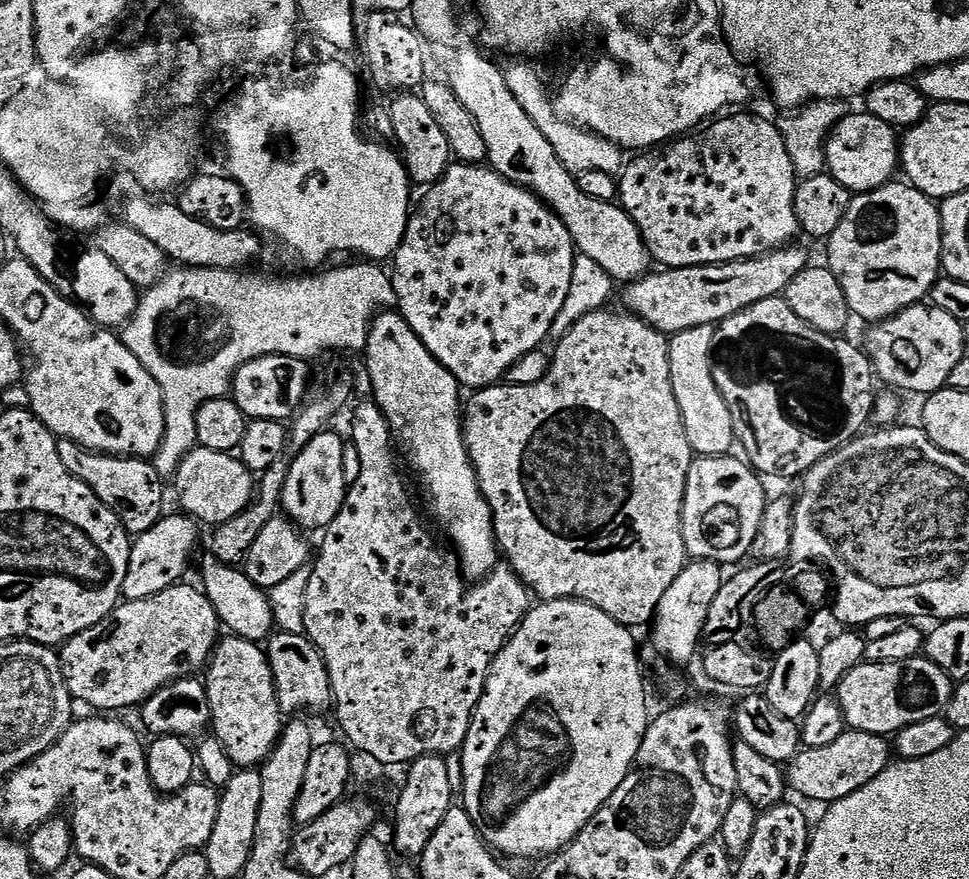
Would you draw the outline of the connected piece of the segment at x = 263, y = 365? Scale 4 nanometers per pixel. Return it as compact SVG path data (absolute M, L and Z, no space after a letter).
M263 356L246 362L232 379L231 399L247 416L253 420L276 420L288 422L297 415L298 409L305 403L308 392L309 361L289 356Z

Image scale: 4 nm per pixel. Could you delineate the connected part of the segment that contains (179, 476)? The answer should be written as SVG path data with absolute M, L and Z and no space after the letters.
M199 446L180 462L174 479L183 506L181 509L199 523L206 522L211 526L219 526L240 515L256 494L254 474L244 461L231 453Z

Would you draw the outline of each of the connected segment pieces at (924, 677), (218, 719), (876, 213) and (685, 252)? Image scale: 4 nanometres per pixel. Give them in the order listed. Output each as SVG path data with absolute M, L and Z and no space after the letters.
M927 658L889 664L865 662L850 670L846 678L842 678L838 689L838 707L843 712L849 729L888 738L915 723L943 717L948 711L953 691L952 677L947 676L935 662Z
M229 635L227 639L221 639L217 643L216 651L213 652L212 659L206 668L206 673L208 672L206 687L212 711L210 728L221 740L237 769L255 769L265 763L275 750L281 736L282 713L280 700L276 696L276 679L272 676L268 653L257 641L244 640L241 636L233 635Z
M893 182L873 192L853 195L850 206L834 234L827 241L827 267L837 276L848 298L851 311L864 320L889 320L907 308L929 299L942 276L944 227L937 201L907 182Z
M740 112L737 116L725 115L715 122L709 123L701 136L688 134L683 138L676 138L671 142L663 143L651 150L644 150L636 156L637 160L623 169L618 180L618 200L628 216L635 221L644 240L648 243L648 251L651 259L656 260L657 265L665 269L670 268L693 268L694 266L710 266L711 264L725 264L735 260L752 260L767 252L773 252L775 248L783 248L797 239L796 232L801 231L800 223L796 217L796 185L798 177L796 167L790 158L790 150L784 141L784 133L779 127L776 128L764 116L751 116L748 112Z

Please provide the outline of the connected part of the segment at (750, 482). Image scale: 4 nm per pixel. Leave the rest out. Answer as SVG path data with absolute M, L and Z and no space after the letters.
M736 454L727 456L702 456L693 459L684 495L684 545L690 550L693 561L712 560L721 566L736 564L748 556L752 547L761 539L764 512L770 497L764 493L765 481L747 461L739 460Z

